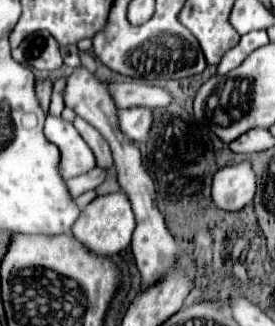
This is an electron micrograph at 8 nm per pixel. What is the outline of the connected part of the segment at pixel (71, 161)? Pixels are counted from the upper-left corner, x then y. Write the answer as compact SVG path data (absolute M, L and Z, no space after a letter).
M48 116L44 126L44 136L48 142L56 144L60 150L58 170L64 180L86 174L96 166L94 154L88 148L88 144L82 140L78 130L72 124L64 122L62 118Z

